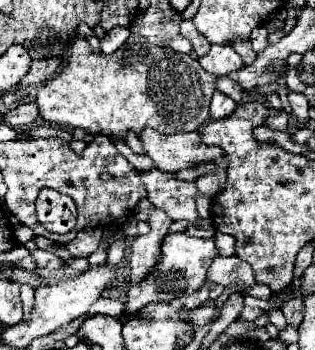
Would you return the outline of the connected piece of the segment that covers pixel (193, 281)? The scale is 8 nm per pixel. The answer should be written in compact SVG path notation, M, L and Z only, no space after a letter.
M178 232L178 234L170 234L164 238L162 254L164 254L162 264L158 264L158 268L150 272L150 280L146 280L142 288L130 288L128 300L126 300L126 316L122 318L122 322L132 320L146 304L170 302L172 298L194 294L200 288L200 284L206 280L206 270L210 266L210 260L218 256L218 248L212 238L194 238L194 236L186 236Z

